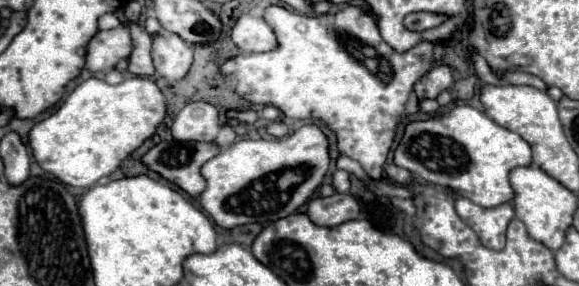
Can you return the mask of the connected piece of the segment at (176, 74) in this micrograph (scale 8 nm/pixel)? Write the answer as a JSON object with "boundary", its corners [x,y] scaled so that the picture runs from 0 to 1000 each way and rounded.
{"boundary":[[[302,115],[264,122],[261,136],[264,136],[261,199],[271,262],[285,269],[292,290],[313,283],[333,220],[330,157]]]}

